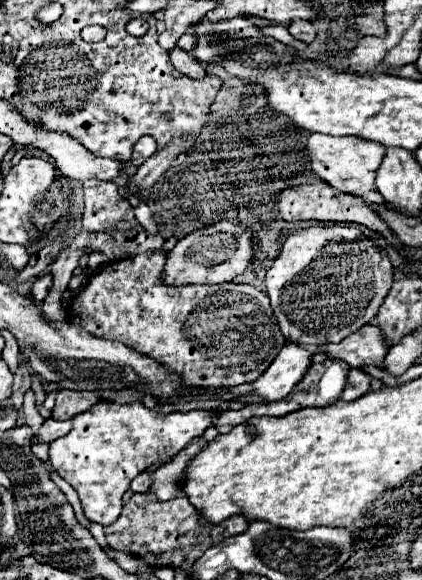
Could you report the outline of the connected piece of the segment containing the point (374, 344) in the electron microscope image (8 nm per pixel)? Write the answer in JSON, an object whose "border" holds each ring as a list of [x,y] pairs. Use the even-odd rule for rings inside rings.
{"border":[[[364,325],[358,329],[358,333],[352,333],[346,337],[346,341],[340,341],[336,345],[324,345],[322,351],[326,351],[328,357],[346,361],[350,367],[362,367],[362,365],[376,365],[384,367],[384,359],[388,355],[386,339],[376,325]]]}

